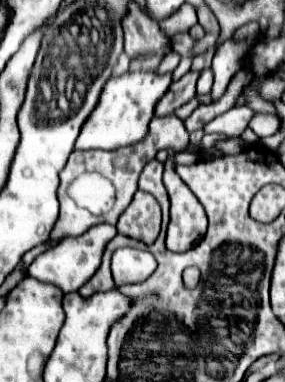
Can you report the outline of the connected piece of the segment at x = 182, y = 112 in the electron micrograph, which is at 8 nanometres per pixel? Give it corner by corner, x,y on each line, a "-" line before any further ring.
194,97
194,99
186,103
186,105
178,108
174,114
181,120
185,120
197,107
200,107
200,105
202,105
202,101
200,101
198,97

